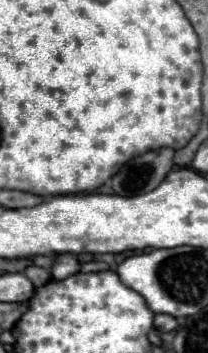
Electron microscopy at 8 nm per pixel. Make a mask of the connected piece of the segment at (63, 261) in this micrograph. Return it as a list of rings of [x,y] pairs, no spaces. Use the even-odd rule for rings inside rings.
[[[57,255],[57,261],[53,265],[53,279],[61,281],[67,279],[69,275],[79,273],[79,261],[75,259],[75,255]]]

